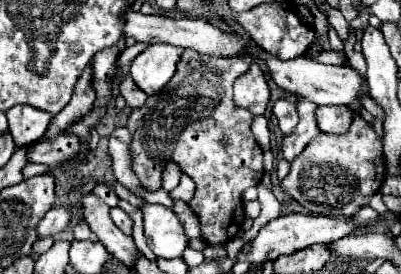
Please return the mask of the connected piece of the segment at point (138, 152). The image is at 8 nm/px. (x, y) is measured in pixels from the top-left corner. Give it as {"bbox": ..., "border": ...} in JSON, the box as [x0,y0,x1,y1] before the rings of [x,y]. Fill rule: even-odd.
{"bbox":[127,49,263,245],"border":[[[185,49],[169,85],[149,97],[127,121],[129,131],[133,131],[133,171],[147,191],[162,187],[162,171],[169,159],[179,163],[181,171],[195,181],[197,189],[189,207],[199,219],[201,241],[207,245],[225,245],[237,237],[245,221],[241,195],[263,177],[263,151],[251,133],[253,115],[233,103],[231,91],[233,81],[251,63],[249,53],[241,57],[201,57]],[[223,137],[227,137],[227,145],[221,145]]]}

